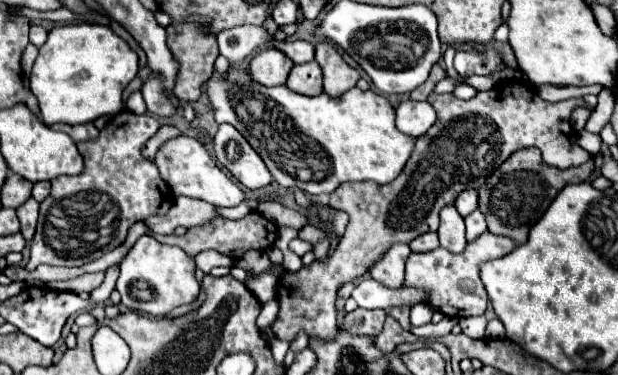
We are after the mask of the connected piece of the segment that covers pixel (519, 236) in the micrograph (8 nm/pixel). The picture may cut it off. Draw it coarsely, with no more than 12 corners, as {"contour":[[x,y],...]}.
{"contour":[[538,149],[508,157],[478,189],[488,231],[526,243],[568,183],[594,173],[544,165]]}

